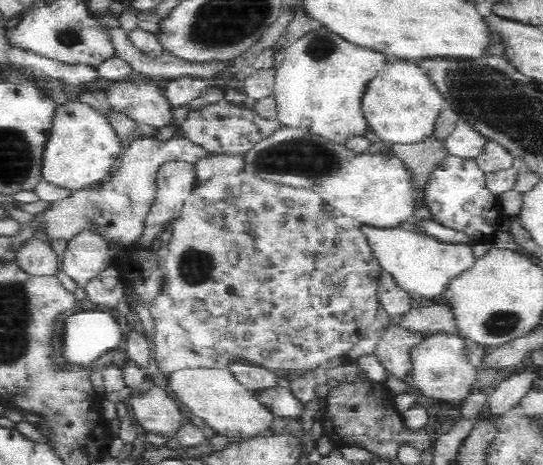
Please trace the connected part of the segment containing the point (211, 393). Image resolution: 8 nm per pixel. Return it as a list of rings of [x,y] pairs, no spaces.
[[[185,369],[171,375],[168,387],[176,393],[181,403],[189,407],[193,414],[201,417],[215,433],[235,439],[249,439],[269,434],[269,428],[275,421],[275,414],[271,413],[249,390],[241,385],[228,369]]]

